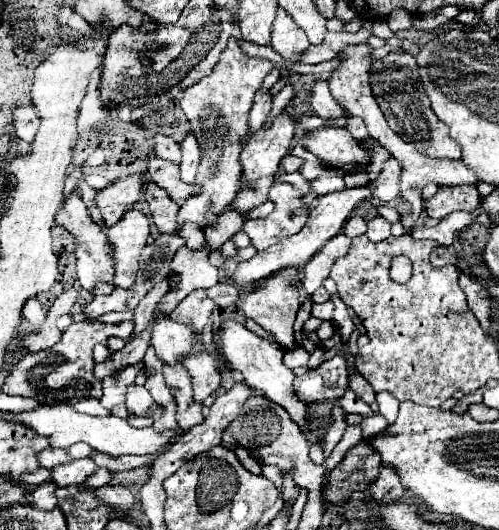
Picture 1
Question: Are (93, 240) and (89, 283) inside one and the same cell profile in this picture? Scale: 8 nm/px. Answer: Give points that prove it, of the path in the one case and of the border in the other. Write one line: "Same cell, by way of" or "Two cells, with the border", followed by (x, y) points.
Same cell, by way of (97, 267)

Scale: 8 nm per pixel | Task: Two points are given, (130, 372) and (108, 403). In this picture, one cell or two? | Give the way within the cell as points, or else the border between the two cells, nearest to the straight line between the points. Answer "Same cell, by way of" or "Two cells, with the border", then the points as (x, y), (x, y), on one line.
Same cell, by way of (121, 385)

